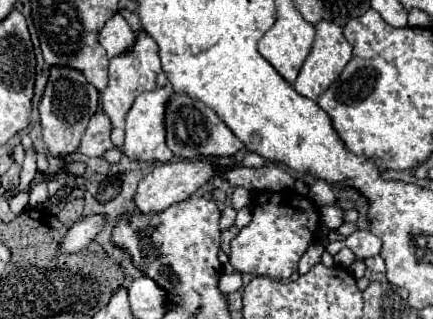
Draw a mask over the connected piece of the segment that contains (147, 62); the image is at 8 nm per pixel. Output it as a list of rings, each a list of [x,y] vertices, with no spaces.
[[[141,29],[133,41],[133,45],[111,59],[109,63],[109,85],[107,89],[101,93],[101,107],[103,111],[109,115],[111,123],[113,123],[113,143],[121,145],[123,143],[123,125],[125,125],[125,115],[131,109],[133,101],[137,99],[137,95],[145,93],[145,91],[153,91],[157,87],[157,75],[161,73],[161,59],[157,55],[157,43]]]

